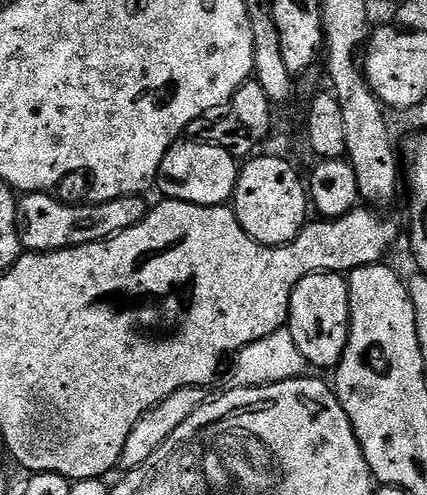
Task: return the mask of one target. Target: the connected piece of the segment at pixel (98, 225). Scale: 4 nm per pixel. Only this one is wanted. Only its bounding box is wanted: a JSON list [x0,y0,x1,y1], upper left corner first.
[17,191,149,253]

